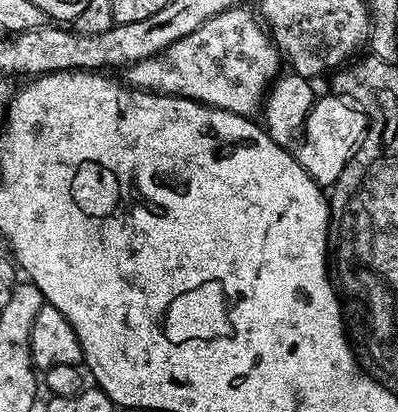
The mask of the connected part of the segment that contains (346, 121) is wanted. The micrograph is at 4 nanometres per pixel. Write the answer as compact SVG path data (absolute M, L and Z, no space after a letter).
M327 94L321 98L313 99L312 109L306 118L303 129L295 141L294 155L302 166L314 178L314 182L321 186L335 184L338 174L352 157L357 144L364 139L368 130L369 117L364 116L352 104L347 104L345 97L340 94Z

